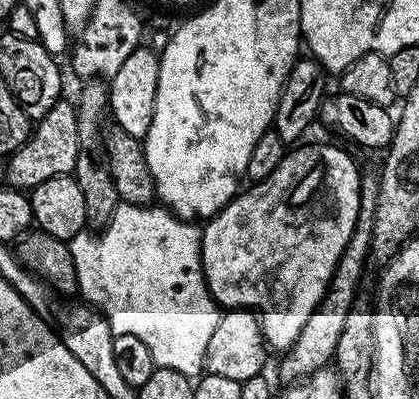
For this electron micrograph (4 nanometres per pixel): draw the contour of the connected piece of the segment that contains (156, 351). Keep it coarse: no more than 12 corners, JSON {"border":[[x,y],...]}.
{"border":[[121,203],[69,244],[79,293],[195,379],[221,316],[203,230]]}

